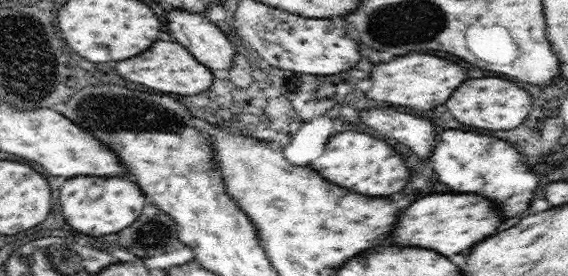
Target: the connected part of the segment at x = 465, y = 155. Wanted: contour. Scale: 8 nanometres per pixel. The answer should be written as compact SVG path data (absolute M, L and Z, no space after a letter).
M453 128L443 130L435 138L429 162L443 184L451 186L455 192L487 196L501 208L505 220L525 212L536 194L533 190L539 186L538 176L525 162L519 162L519 152L511 144L485 134L471 134Z

